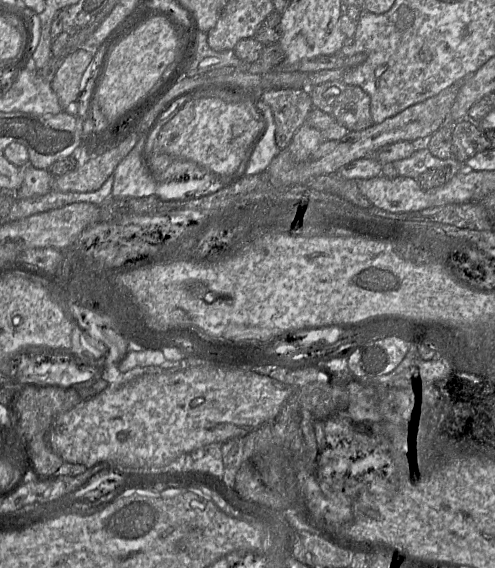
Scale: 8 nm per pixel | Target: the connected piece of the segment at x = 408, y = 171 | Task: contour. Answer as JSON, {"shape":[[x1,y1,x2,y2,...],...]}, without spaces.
{"shape":[[428,148,415,151,410,157,393,162,399,176,417,179,418,176,431,168,451,166,459,167,459,173,470,173,472,170,466,163,459,162,455,157,440,159,431,154]]}

